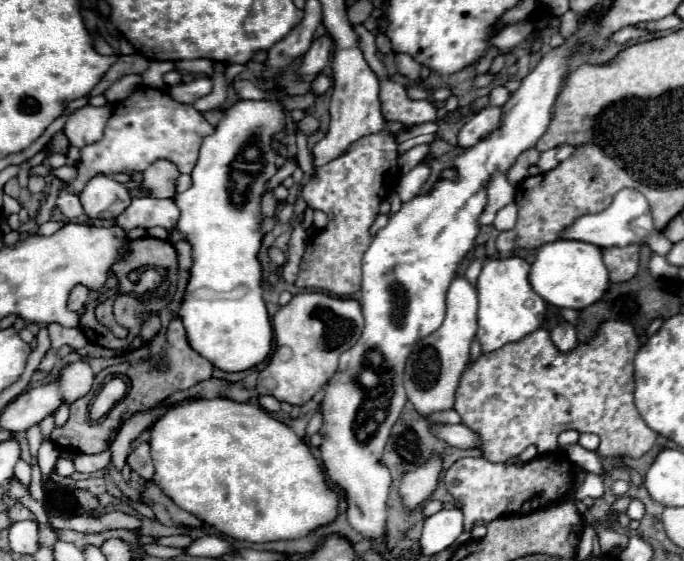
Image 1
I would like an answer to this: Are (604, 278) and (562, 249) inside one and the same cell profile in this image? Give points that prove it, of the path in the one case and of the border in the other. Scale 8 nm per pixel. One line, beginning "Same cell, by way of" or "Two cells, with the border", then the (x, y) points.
Same cell, by way of (582, 268)

